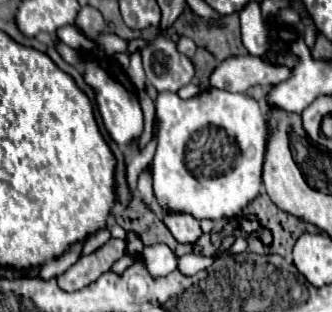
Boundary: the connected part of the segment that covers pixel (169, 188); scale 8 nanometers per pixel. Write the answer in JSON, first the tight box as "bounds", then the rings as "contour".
{"bounds":[153,89,267,219],"contour":[[[207,89],[185,101],[179,99],[177,93],[159,93],[155,99],[155,109],[159,119],[159,145],[153,159],[153,191],[159,209],[187,211],[197,219],[239,215],[261,187],[261,165],[267,143],[267,121],[261,105],[253,97],[245,97],[241,93]]]}

